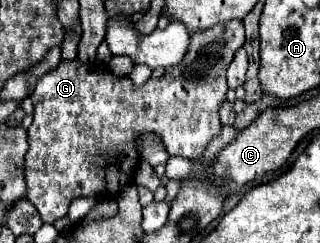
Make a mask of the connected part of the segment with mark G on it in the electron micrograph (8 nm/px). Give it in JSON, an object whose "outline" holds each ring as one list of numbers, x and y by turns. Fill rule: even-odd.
{"outline":[[230,20,216,24,208,30,198,30,190,36,190,48,182,62,166,70,162,78,150,78,142,86,134,86,128,76,114,76,108,66,84,64,80,60,62,60,52,72,44,74,34,92,30,94,34,104,34,122,28,128,30,150,26,154,26,198,36,206,46,224,64,218,68,206,76,198,98,198,102,194,118,196,134,178,140,164,140,138,146,134,158,134,170,156,182,156,198,160,206,146,220,136,220,106,226,102,226,70,234,58,234,52,244,46,244,24]]}

